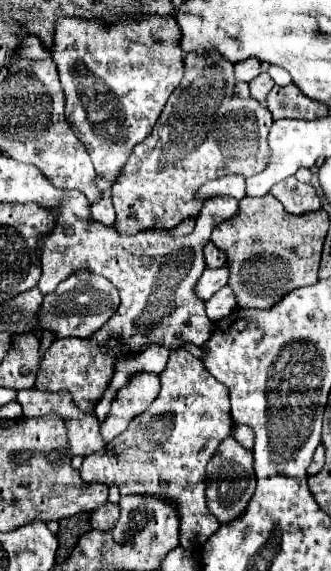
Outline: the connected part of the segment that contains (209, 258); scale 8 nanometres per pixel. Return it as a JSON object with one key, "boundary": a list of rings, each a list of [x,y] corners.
{"boundary":[[[208,242],[208,244],[204,246],[204,258],[206,258],[206,264],[208,264],[210,268],[222,268],[222,266],[226,264],[224,252],[218,250],[212,242]]]}

